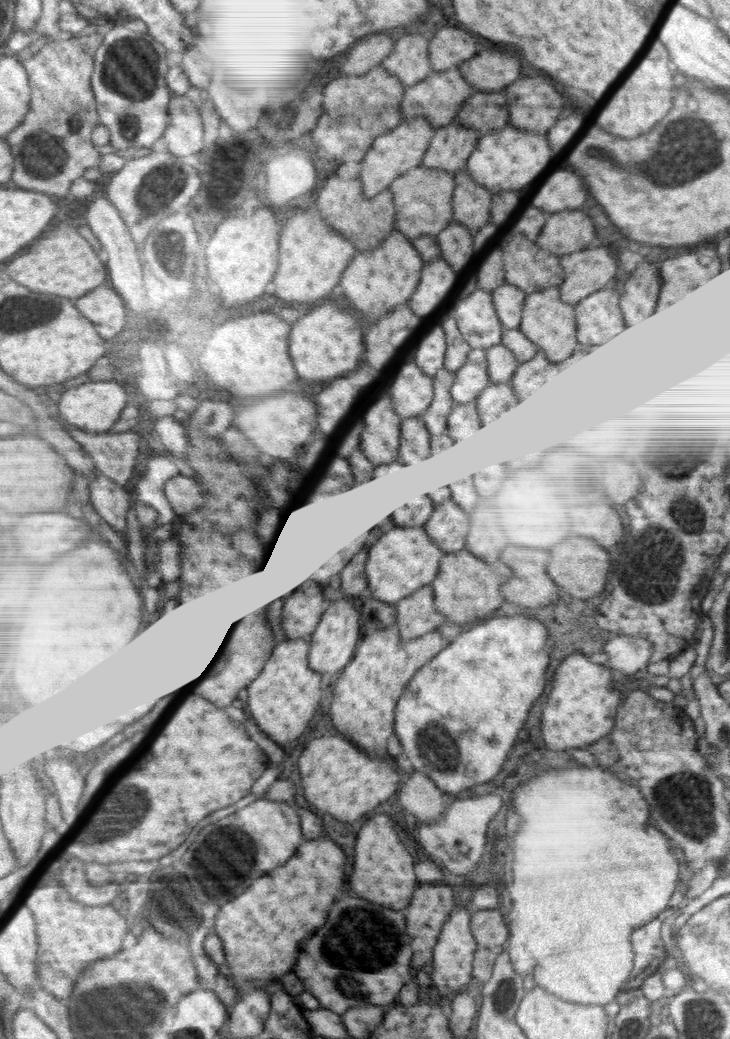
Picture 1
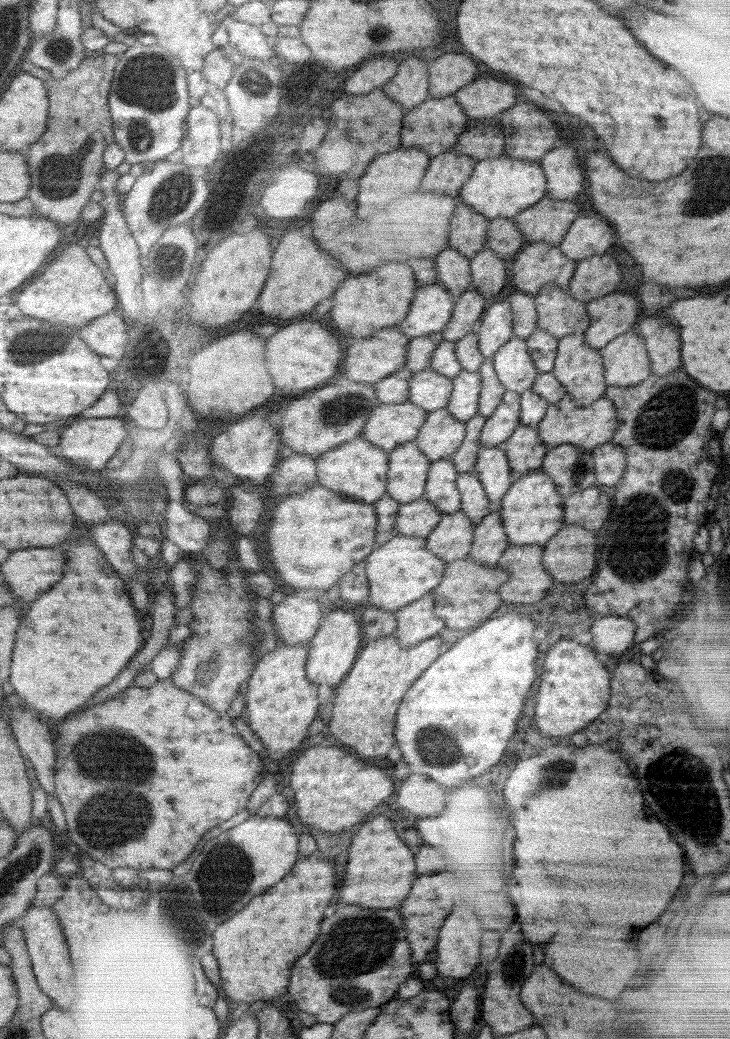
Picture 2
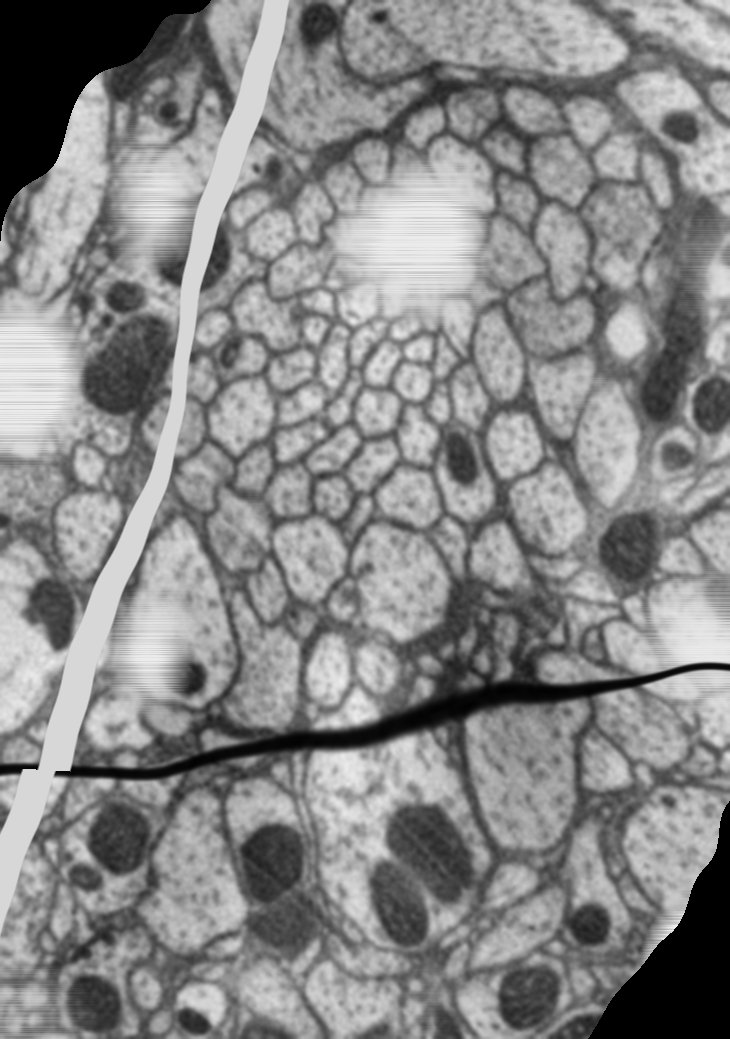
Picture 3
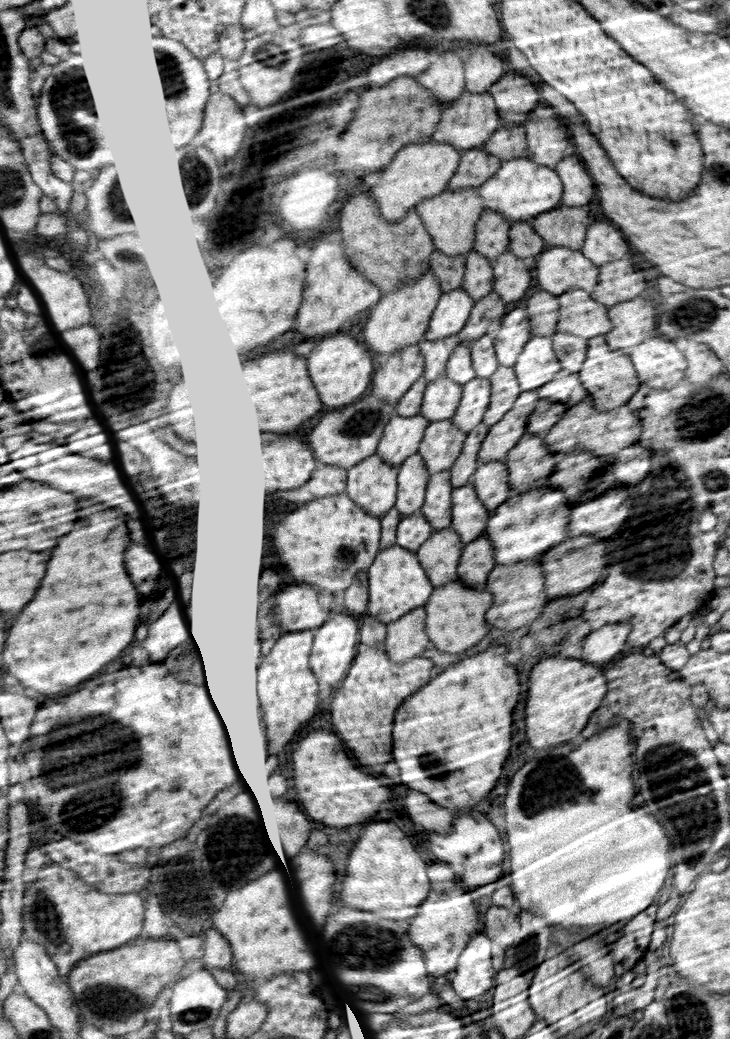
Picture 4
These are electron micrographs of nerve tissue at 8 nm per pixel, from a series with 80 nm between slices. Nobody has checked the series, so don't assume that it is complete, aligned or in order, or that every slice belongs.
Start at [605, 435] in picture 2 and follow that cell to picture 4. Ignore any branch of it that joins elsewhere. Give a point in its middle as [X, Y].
[613, 432]

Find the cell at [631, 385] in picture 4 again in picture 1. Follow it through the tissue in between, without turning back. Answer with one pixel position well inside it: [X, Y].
[547, 321]

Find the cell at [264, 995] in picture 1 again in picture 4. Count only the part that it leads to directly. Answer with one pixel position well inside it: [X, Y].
[247, 1018]

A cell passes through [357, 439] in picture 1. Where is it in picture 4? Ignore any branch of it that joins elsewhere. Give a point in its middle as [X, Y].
[371, 484]

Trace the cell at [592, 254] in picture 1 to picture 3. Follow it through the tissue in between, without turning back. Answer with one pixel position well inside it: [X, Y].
[312, 208]

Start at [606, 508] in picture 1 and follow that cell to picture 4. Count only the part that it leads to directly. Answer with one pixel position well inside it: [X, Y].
[606, 515]

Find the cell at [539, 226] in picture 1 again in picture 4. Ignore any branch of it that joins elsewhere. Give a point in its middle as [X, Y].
[559, 269]

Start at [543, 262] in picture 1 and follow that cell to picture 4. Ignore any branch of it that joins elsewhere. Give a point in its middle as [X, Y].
[581, 313]

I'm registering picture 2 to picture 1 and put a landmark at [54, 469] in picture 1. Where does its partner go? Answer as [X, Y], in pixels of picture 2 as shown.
[54, 505]

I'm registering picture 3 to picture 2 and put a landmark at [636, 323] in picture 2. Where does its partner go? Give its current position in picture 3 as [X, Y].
[290, 192]

